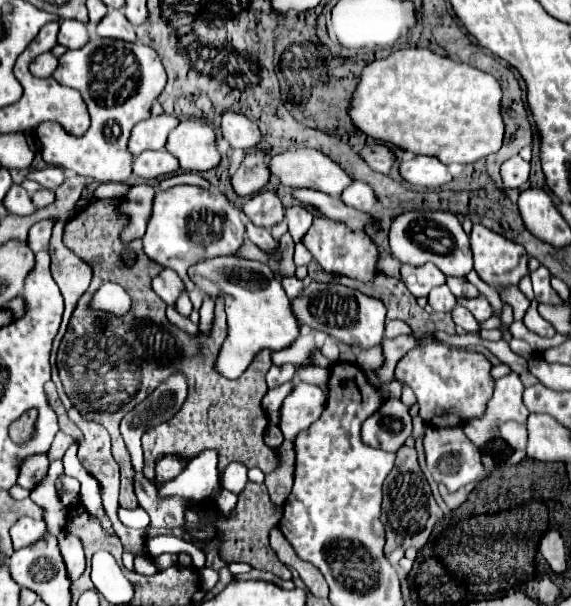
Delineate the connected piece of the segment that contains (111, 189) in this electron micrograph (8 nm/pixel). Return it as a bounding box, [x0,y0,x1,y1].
[95,183,129,199]

